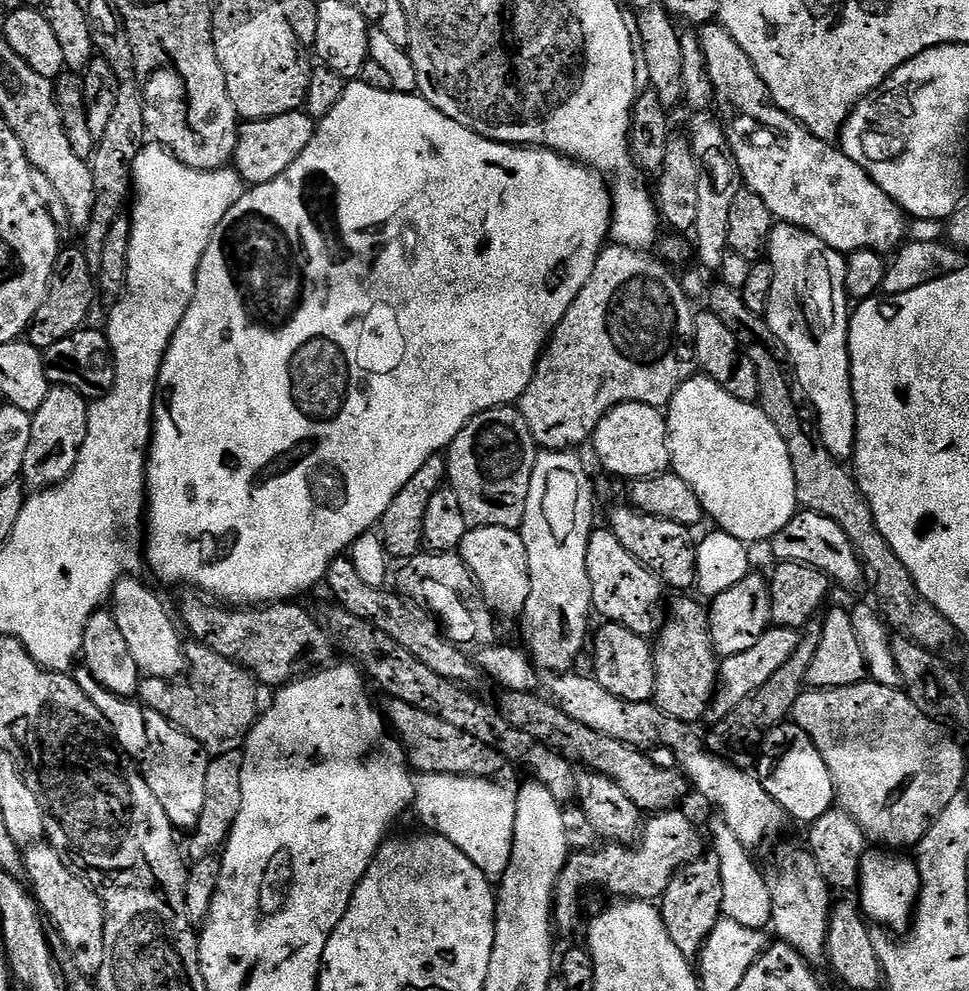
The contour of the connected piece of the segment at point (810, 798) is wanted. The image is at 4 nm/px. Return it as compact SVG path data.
M794 722L783 725L784 740L788 745L784 748L784 753L776 760L776 765L772 768L772 773L763 777L762 783L766 794L782 806L782 810L793 821L801 820L804 826L811 826L822 814L826 814L837 803L836 787L834 778L830 774L830 766L818 754L818 746Z

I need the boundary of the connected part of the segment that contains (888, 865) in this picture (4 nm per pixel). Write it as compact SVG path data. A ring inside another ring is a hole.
M872 846L865 851L860 867L858 904L863 915L873 925L883 926L896 934L904 934L909 931L920 898L920 865L913 857L911 860L908 856L911 855L900 850Z

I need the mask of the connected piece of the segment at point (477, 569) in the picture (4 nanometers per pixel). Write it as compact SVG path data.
M498 526L469 528L462 538L458 555L470 570L480 595L497 617L523 617L526 598L530 598L530 562L517 529Z

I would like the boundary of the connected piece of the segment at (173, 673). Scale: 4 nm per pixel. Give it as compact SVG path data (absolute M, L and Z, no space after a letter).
M121 578L114 585L110 597L110 611L126 637L130 655L134 657L134 662L138 662L145 677L176 680L185 671L186 648L183 643L180 645L181 629L175 619L172 621L168 617L163 602L140 581L140 578Z

